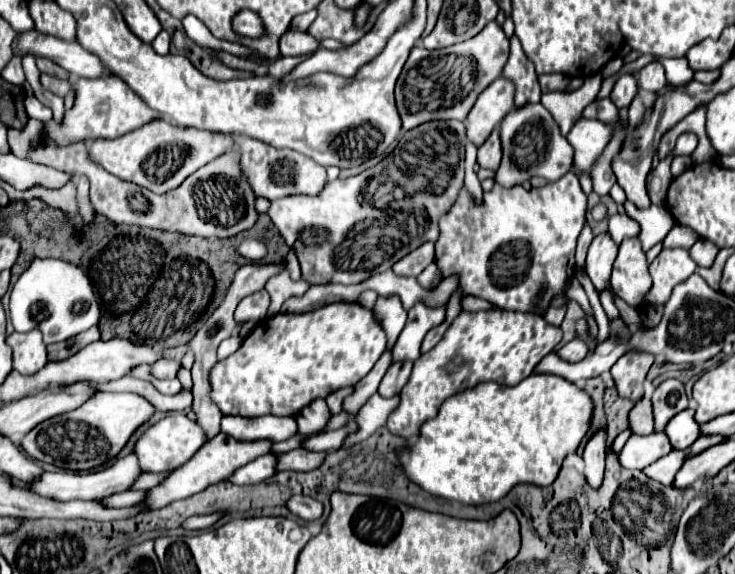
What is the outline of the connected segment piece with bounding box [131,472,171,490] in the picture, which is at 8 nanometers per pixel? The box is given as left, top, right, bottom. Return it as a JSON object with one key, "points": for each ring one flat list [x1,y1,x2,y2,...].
{"points":[[162,472,159,474,141,474,135,482,133,482,133,486,131,486,131,490,149,490,151,486,155,486,155,482,161,482,167,476,169,476,171,472]]}

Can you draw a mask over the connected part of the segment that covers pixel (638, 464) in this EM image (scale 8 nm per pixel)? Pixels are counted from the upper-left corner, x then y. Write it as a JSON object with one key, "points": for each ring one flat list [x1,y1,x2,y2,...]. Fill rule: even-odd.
{"points":[[655,432,651,436,639,436,633,434,627,444,623,446,623,450,619,452,619,462,625,468,637,468,643,470,645,466,653,464,655,460,667,456,673,450,667,434,663,432]]}

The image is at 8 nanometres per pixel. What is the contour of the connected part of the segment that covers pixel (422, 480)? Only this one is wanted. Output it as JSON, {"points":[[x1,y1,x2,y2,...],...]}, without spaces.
{"points":[[531,374,517,386,501,386,497,382,479,384,447,398,437,418,421,426,419,438,411,448,399,450,399,462,409,478,425,492,455,500,461,504,487,504,503,498,513,486,529,482,549,486,559,474,565,456,577,450,579,442,589,430,593,402,585,390,553,374]]}

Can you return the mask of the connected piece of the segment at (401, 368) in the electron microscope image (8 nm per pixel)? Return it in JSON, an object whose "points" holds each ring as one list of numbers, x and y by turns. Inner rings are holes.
{"points":[[411,361,395,362,393,366,389,367,389,370,383,377,378,393,385,398,398,395,401,392,401,388,407,383,412,368,413,362]]}

